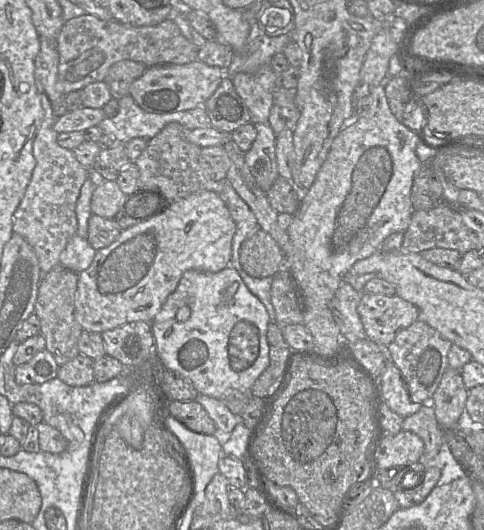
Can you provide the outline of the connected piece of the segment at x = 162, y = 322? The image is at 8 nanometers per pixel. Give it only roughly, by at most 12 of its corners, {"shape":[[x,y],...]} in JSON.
{"shape":[[231,266],[187,270],[151,325],[158,369],[250,392],[268,312]]}

